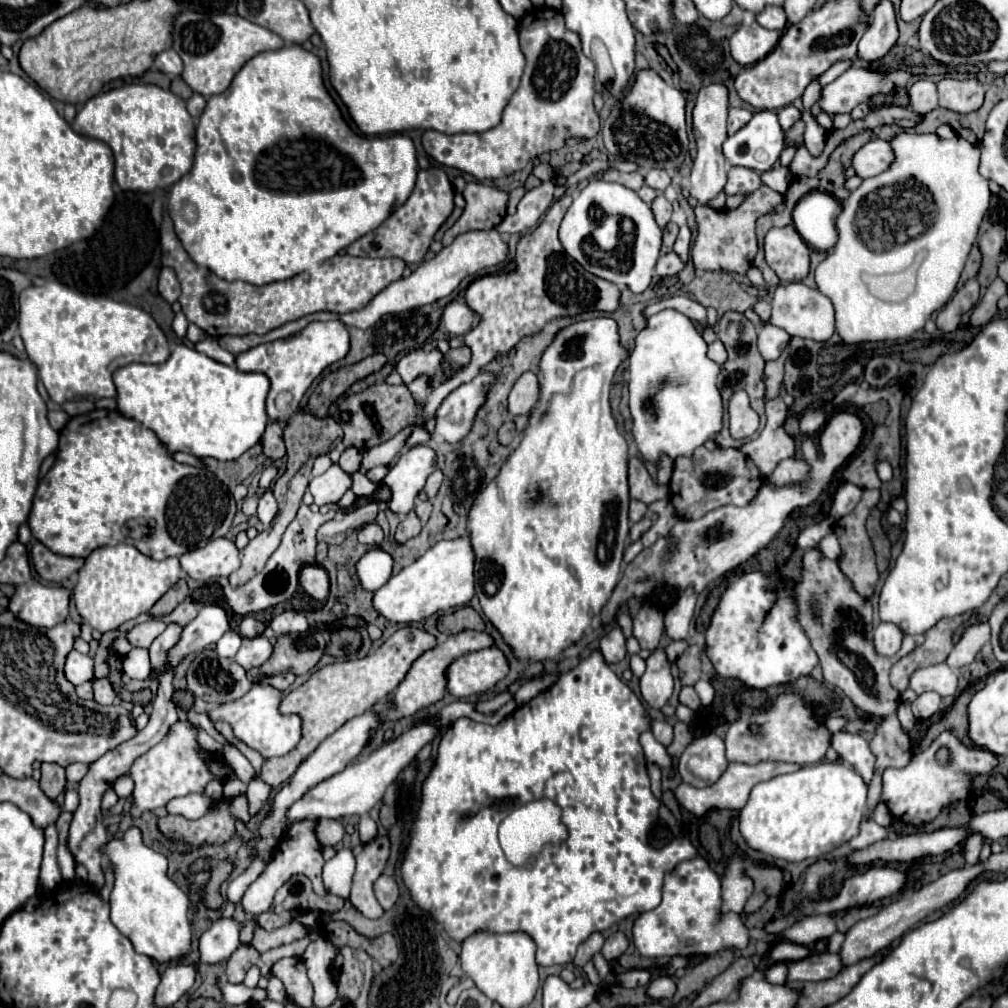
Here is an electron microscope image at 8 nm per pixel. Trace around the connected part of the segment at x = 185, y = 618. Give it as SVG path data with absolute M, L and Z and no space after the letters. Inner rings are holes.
M185 599L183 603L179 603L175 609L173 609L173 613L169 613L169 615L165 615L165 617L159 617L159 619L163 619L165 623L177 623L177 625L181 625L181 627L185 627L189 621L193 621L195 617L197 617L197 613L199 613L199 607L191 601L191 599Z

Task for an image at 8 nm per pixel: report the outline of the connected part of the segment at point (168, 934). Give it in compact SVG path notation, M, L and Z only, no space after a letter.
M129 827L121 837L109 839L101 853L107 857L107 863L115 873L109 899L111 921L133 943L135 951L155 959L157 963L171 963L189 953L189 899L183 889L169 879L167 857L147 847L137 827Z

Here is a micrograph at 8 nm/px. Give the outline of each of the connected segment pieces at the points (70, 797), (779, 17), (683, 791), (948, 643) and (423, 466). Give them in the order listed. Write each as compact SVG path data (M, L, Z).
M75 785L75 787L67 787L67 791L65 791L65 801L63 801L65 811L73 813L73 811L77 809L77 805L79 805L79 797L77 797L77 785Z
M767 7L765 13L757 15L759 23L765 27L765 29L775 29L775 31L783 31L787 27L787 15L783 11L783 7Z
M729 763L727 771L721 775L721 779L709 787L697 789L697 787L689 787L687 783L681 783L675 791L677 801L691 813L695 815L705 815L709 809L733 809L739 811L743 809L743 805L749 799L751 789L761 783L761 781L769 781L771 777L783 775L783 773L793 773L801 769L801 765L797 763L757 763L757 765L747 765L747 763Z
M969 613L951 617L951 619L941 619L935 627L931 627L925 633L925 643L919 645L915 651L905 655L895 663L891 669L891 683L893 687L903 693L909 687L909 675L921 667L945 663L951 647L953 647L953 633L957 627L961 627L969 619Z
M415 445L407 453L403 453L389 473L385 475L383 483L391 489L391 501L383 503L383 509L389 507L399 517L407 515L413 509L413 501L423 489L427 477L435 471L437 453L427 445Z

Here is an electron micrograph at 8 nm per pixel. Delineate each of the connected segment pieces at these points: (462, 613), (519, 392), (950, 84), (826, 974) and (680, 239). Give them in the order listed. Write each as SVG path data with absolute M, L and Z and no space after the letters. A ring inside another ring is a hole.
M461 607L461 609L457 609L449 615L441 615L439 621L437 621L437 629L441 633L459 633L459 631L465 631L465 629L483 631L485 623L473 607Z
M531 371L523 373L509 395L511 415L527 415L539 399L539 377Z
M941 79L939 89L939 107L955 113L971 113L983 105L985 87L977 79Z
M813 953L801 961L789 963L789 981L827 981L843 969L839 953Z
M681 225L679 227L679 235L677 235L677 241L675 241L675 253L687 261L689 257L689 245L691 245L691 233L687 229L687 225Z

